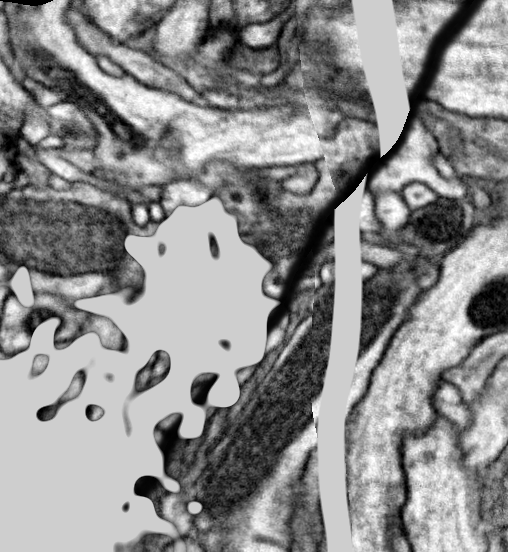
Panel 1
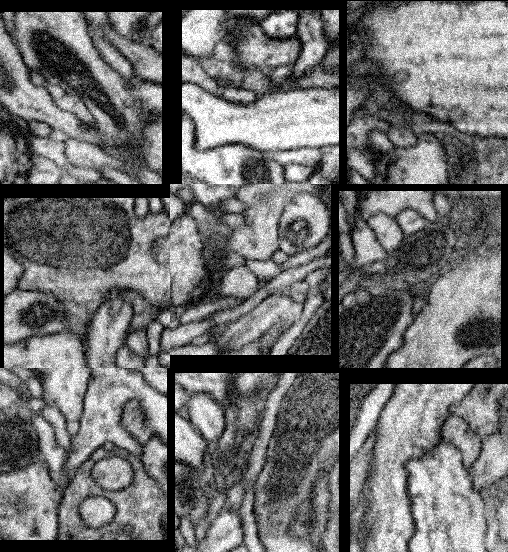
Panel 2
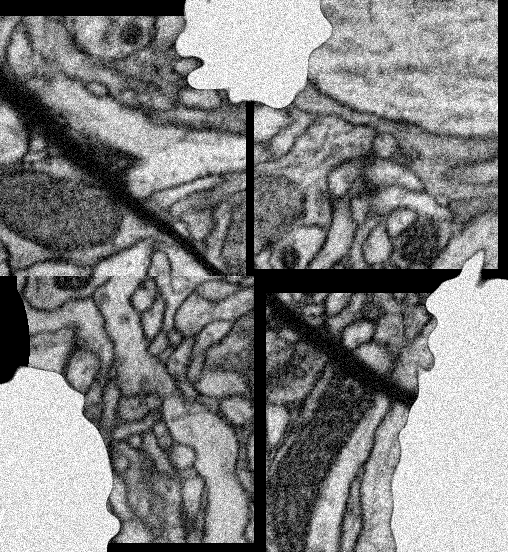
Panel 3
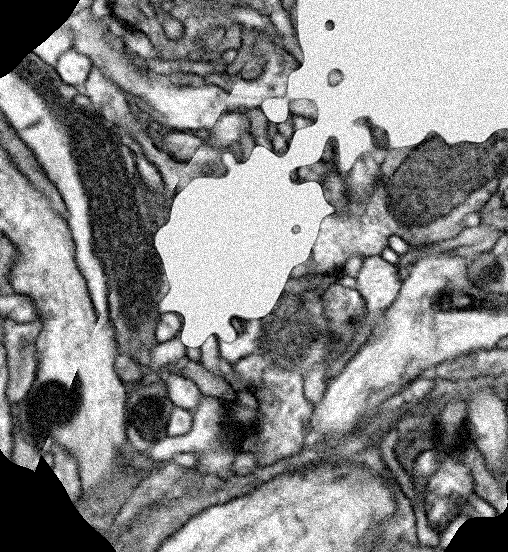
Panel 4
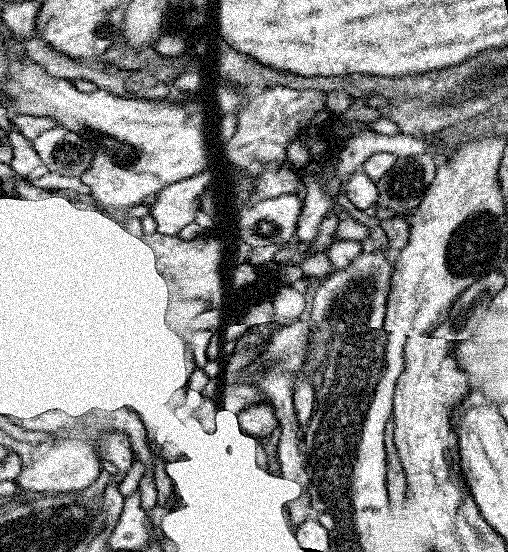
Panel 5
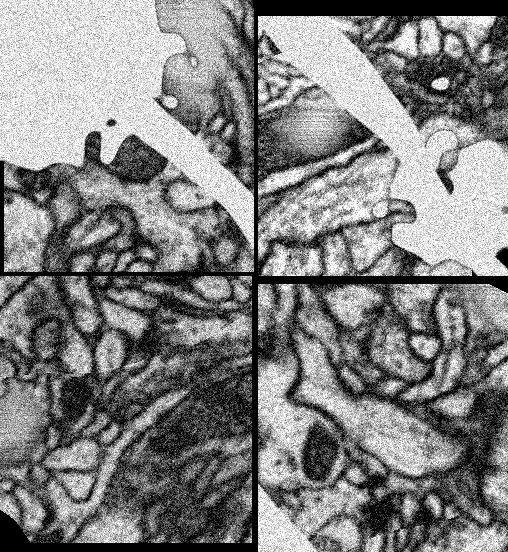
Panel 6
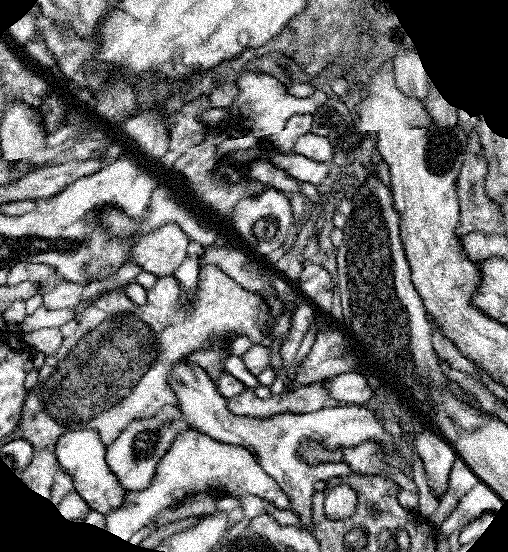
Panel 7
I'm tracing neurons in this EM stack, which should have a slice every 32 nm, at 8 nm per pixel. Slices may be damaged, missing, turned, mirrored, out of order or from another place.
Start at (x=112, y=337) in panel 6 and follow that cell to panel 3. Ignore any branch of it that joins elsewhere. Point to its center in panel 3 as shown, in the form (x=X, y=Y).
(x=240, y=410)

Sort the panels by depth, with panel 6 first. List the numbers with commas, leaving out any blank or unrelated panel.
6, 2, 7, 1, 4, 5, 3

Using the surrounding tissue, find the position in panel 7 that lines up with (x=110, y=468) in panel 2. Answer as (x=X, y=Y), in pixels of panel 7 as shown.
(x=336, y=500)

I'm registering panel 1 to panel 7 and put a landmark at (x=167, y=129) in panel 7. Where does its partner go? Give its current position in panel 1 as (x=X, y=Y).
(x=340, y=123)

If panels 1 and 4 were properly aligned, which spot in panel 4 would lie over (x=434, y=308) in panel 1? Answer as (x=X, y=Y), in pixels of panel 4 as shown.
(x=96, y=348)

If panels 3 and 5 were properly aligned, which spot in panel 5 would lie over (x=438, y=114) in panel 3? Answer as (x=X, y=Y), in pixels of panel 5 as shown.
(x=388, y=57)

